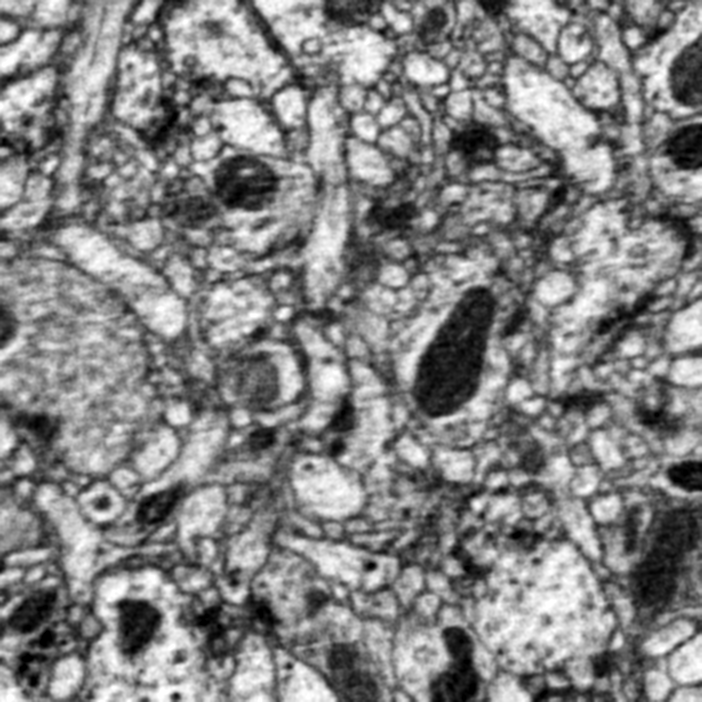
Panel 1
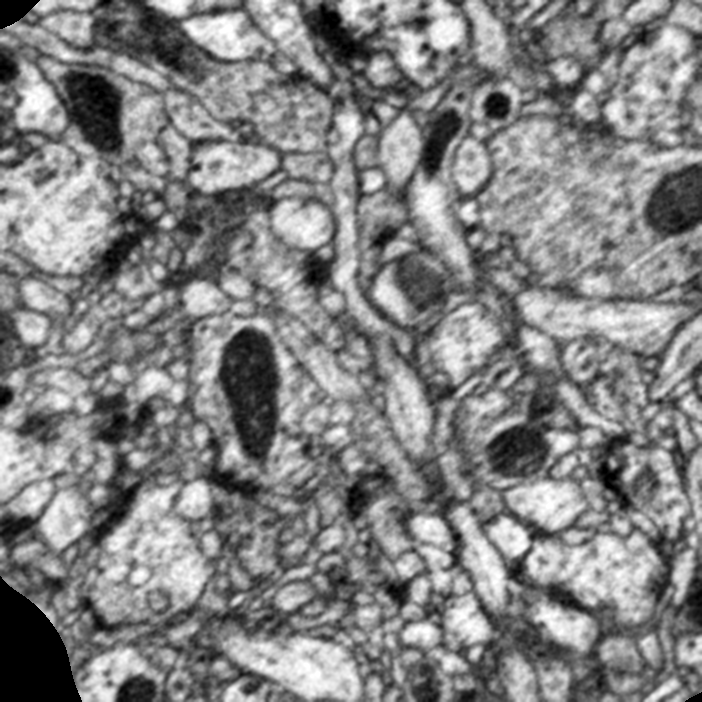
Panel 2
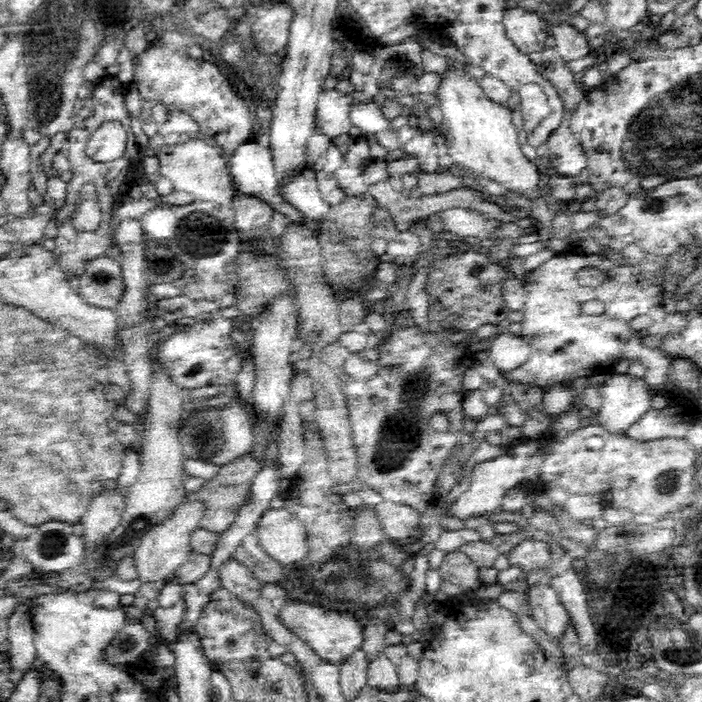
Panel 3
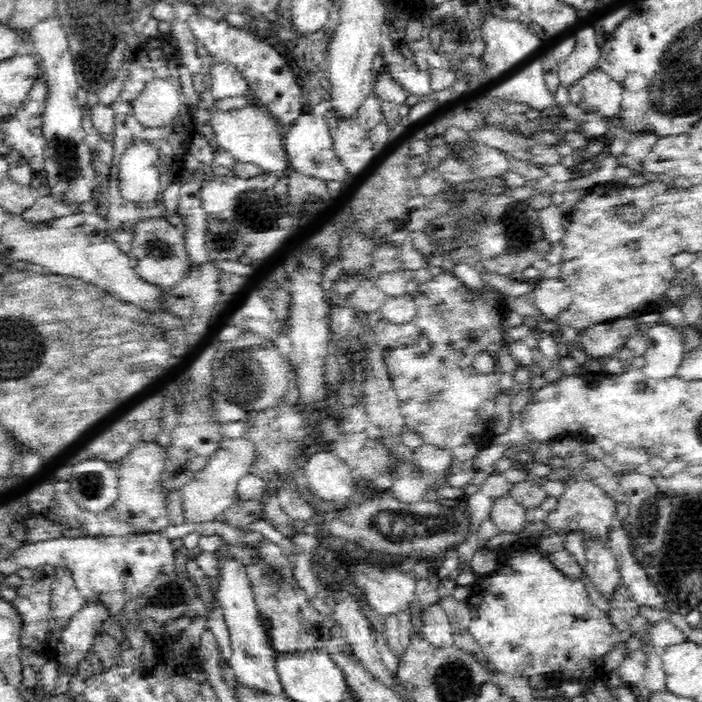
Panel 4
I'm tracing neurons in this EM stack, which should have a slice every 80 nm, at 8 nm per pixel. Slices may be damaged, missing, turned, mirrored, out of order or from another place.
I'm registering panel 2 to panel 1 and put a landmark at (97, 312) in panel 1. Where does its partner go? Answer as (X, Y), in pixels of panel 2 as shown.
(589, 270)

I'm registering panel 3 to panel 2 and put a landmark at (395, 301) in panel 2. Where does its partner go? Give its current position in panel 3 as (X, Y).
(235, 423)

